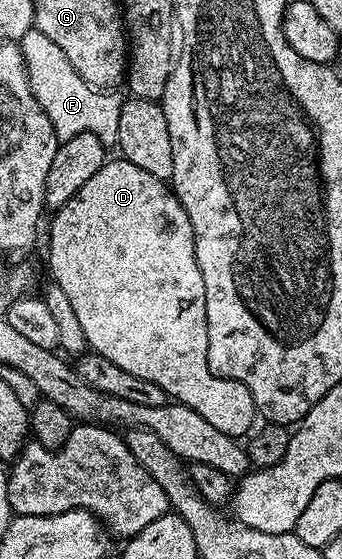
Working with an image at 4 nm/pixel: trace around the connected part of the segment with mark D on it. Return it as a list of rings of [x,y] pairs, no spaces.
[[[115,156],[104,162],[103,167],[97,172],[93,172],[93,177],[79,189],[77,196],[73,196],[73,200],[66,202],[60,210],[54,211],[50,218],[51,235],[47,238],[47,266],[51,269],[52,276],[55,277],[52,278],[54,285],[59,286],[61,292],[65,292],[65,296],[69,296],[73,312],[85,331],[88,347],[94,353],[105,356],[105,360],[113,360],[113,364],[117,364],[117,368],[125,368],[125,372],[130,372],[133,376],[141,376],[141,380],[153,380],[153,384],[157,384],[157,388],[161,388],[167,393],[168,399],[180,402],[182,406],[193,408],[193,412],[197,412],[197,416],[201,416],[201,420],[209,420],[209,424],[213,424],[213,428],[217,428],[217,432],[225,432],[225,436],[236,440],[250,435],[256,425],[257,411],[249,388],[245,388],[245,384],[241,384],[237,380],[219,378],[209,368],[205,280],[201,280],[201,268],[197,268],[193,224],[189,224],[189,216],[177,200],[175,191],[171,189],[170,185],[162,178],[149,176],[149,172],[137,168],[137,164],[127,161],[126,158]]]

